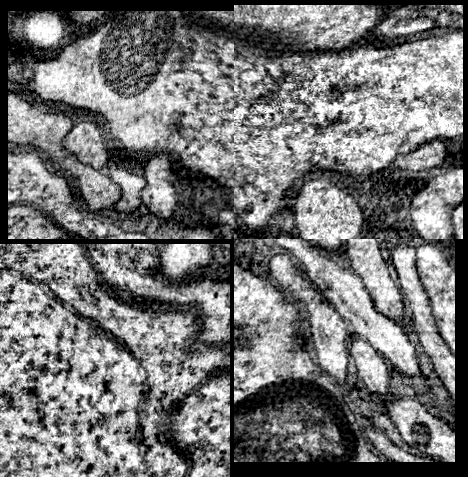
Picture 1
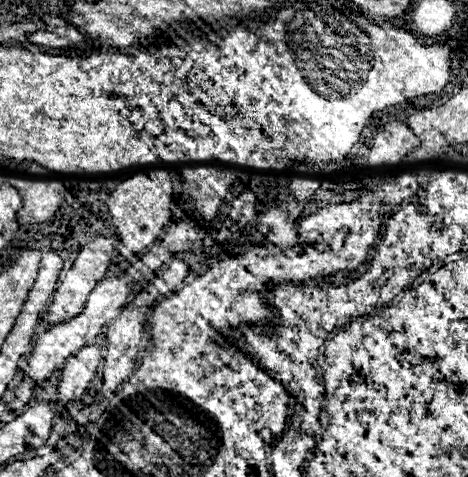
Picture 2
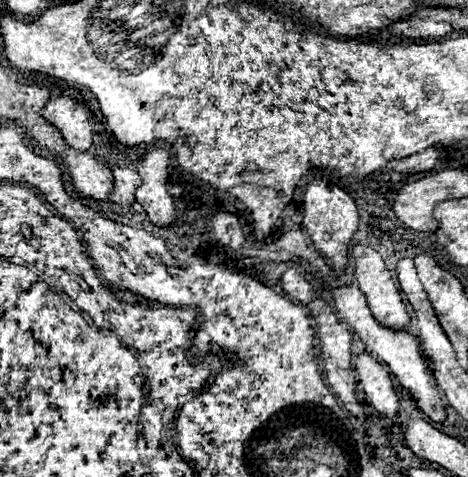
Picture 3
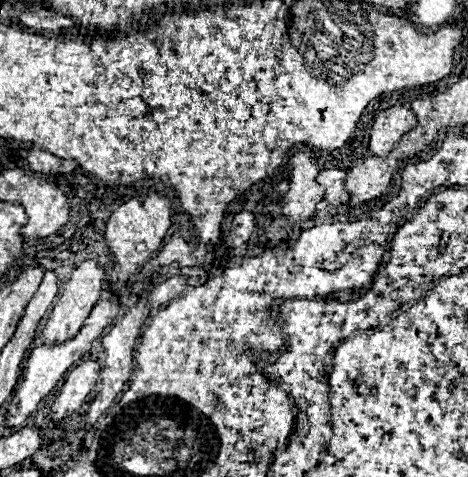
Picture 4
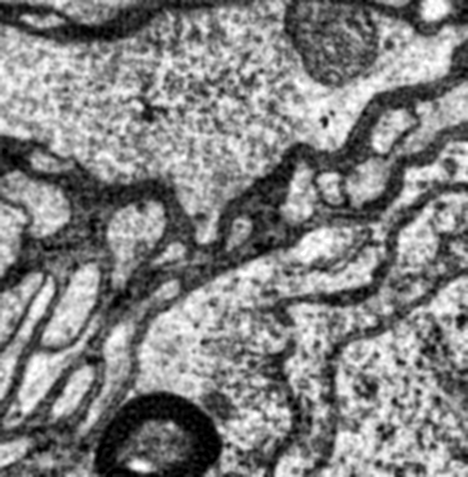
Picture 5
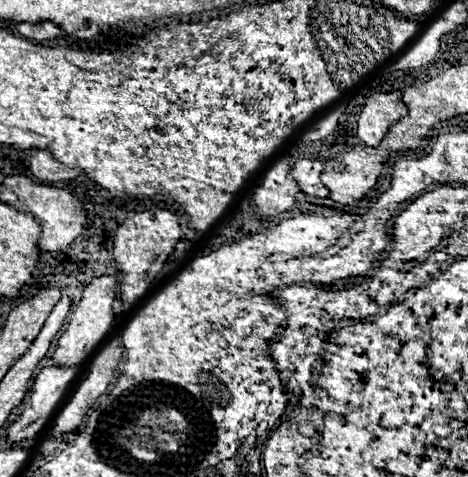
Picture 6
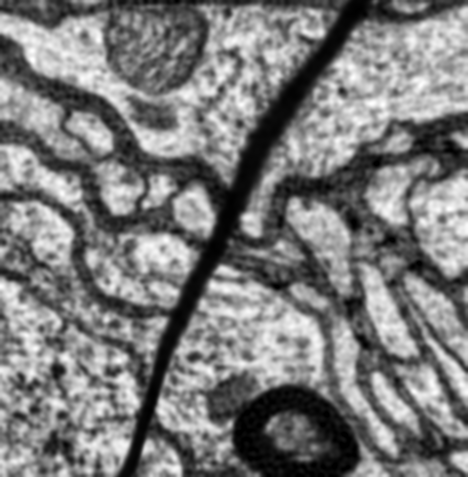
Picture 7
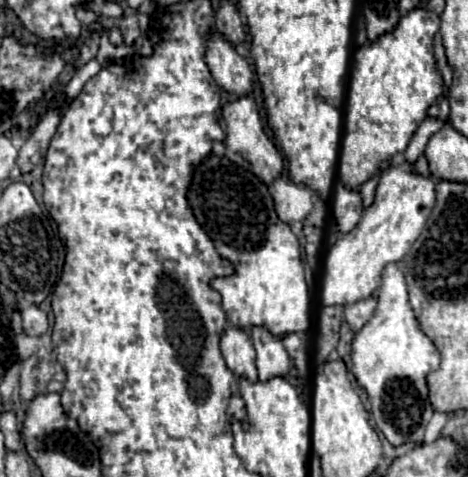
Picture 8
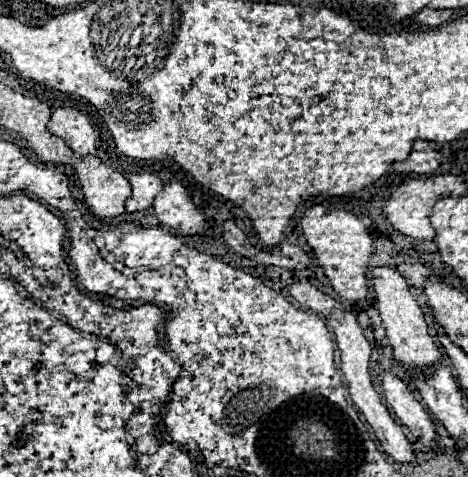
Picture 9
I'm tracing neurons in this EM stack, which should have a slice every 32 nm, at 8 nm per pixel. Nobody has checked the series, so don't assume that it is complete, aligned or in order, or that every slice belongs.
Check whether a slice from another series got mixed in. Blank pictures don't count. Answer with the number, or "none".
8

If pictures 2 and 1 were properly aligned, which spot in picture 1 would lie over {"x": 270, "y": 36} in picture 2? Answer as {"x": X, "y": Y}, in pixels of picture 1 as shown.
{"x": 189, "y": 32}

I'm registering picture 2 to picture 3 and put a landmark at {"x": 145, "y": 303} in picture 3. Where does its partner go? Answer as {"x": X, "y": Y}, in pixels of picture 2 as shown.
{"x": 326, "y": 285}

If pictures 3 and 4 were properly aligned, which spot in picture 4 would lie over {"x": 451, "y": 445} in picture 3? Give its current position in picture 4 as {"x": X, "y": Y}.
{"x": 0, "y": 445}

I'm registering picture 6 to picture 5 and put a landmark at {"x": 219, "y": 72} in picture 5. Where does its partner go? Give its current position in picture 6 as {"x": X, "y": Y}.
{"x": 238, "y": 85}

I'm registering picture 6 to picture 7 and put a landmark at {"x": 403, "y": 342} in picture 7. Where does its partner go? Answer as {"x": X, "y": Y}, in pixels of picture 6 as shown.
{"x": 66, "y": 354}

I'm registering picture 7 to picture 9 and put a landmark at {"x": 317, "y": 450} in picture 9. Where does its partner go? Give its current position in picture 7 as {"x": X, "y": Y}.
{"x": 298, "y": 442}

